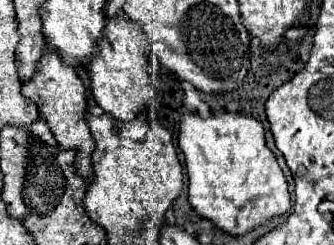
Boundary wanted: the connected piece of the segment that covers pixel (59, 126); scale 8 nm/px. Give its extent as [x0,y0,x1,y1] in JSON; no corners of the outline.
[22,50,94,178]

